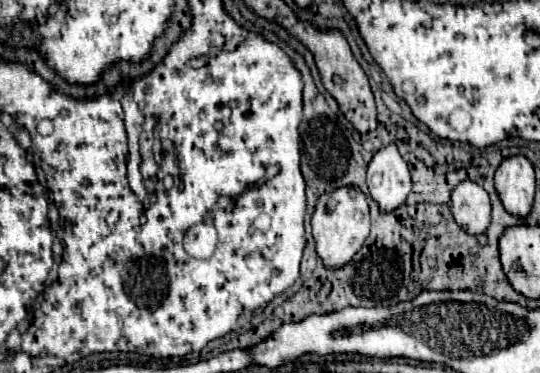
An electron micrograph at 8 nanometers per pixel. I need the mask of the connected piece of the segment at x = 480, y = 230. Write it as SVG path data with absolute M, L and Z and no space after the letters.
M460 182L452 192L452 214L468 234L484 234L490 226L490 198L476 182Z

